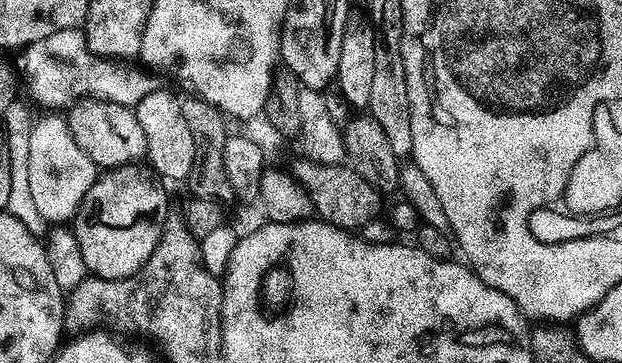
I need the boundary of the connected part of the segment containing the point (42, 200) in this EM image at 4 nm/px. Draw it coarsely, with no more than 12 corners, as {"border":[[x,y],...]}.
{"border":[[66,117],[29,132],[29,187],[47,224],[67,224],[97,167]]}

